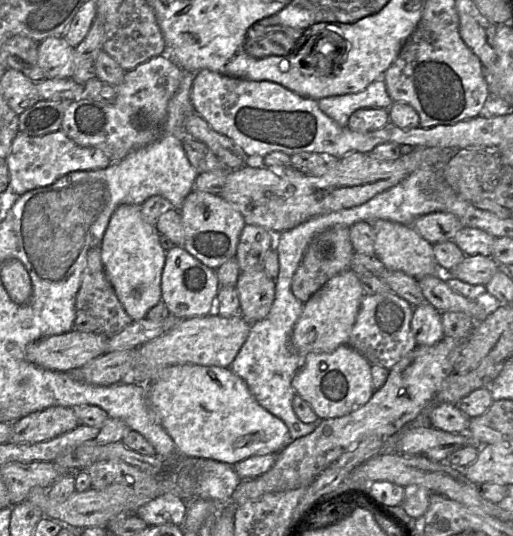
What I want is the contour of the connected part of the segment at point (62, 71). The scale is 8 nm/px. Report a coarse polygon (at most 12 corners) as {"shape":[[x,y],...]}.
{"shape":[[64,37],[38,46],[46,79],[71,78],[74,48]]}

